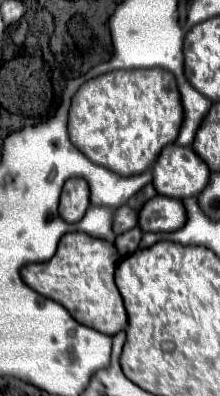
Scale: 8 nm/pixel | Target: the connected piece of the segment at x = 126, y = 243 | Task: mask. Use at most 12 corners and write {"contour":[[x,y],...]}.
{"contour":[[135,227],[115,241],[119,255],[125,257],[138,249],[142,234]]}

